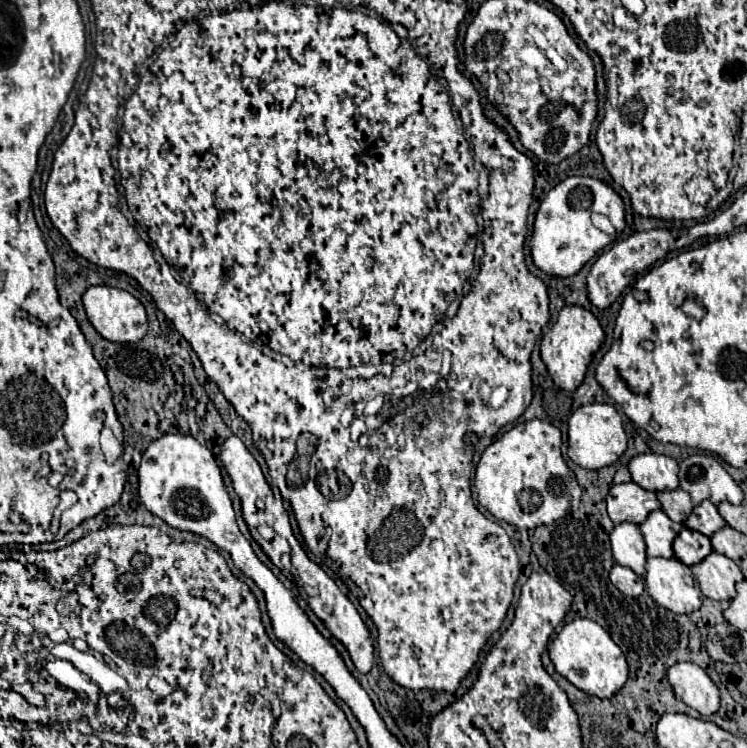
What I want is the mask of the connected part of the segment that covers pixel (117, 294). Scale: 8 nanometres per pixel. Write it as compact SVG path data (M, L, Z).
M97 285L89 287L83 295L83 305L87 311L87 317L91 325L97 329L97 333L109 341L115 343L137 343L145 337L147 333L147 311L141 305L139 299L135 299L131 293L117 289L117 287L107 287L107 285Z

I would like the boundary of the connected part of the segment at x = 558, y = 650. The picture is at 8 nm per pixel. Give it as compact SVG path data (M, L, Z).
M575 619L567 623L555 637L549 657L559 675L571 681L581 691L595 695L599 699L611 699L627 681L627 659L619 645L609 637L609 633L591 619Z

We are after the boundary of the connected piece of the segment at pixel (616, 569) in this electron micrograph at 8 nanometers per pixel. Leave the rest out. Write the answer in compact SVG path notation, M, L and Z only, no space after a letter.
M613 565L609 579L619 591L633 591L633 597L639 597L645 589L645 579L623 565Z

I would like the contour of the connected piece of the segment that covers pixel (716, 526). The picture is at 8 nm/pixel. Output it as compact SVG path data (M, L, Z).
M703 501L701 505L697 505L693 509L693 513L687 517L685 521L685 527L687 529L693 529L693 531L699 531L707 537L711 537L711 533L719 531L721 527L725 527L725 519L719 515L717 507L711 503L711 501Z

